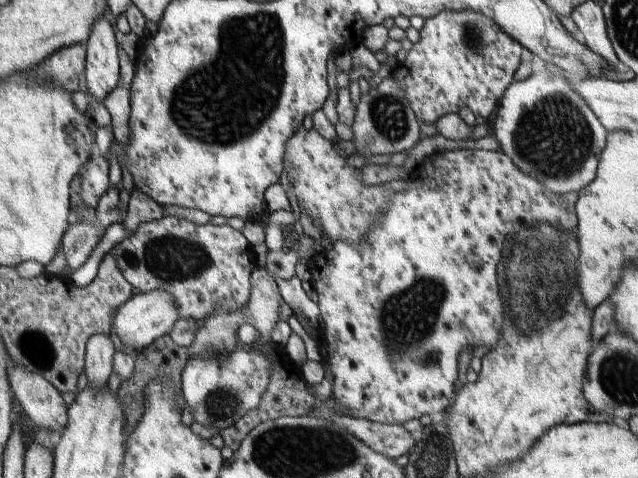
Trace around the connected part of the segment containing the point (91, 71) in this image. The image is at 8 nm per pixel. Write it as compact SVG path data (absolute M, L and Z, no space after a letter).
M107 19L94 25L87 45L86 85L89 96L82 91L74 94L75 105L86 113L93 101L103 104L114 92L119 79L119 53L115 33Z

